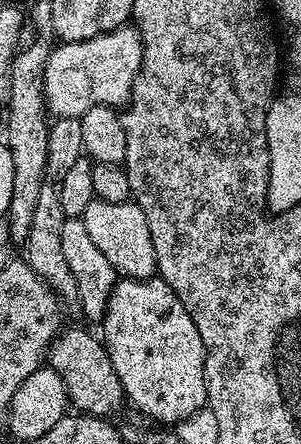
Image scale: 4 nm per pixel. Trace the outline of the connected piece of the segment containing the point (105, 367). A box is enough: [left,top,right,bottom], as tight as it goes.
[47,329,126,418]

